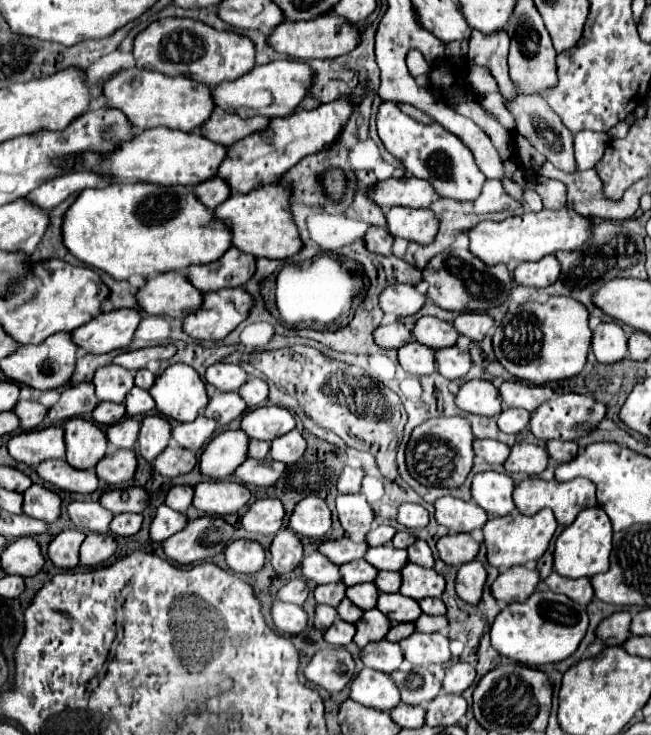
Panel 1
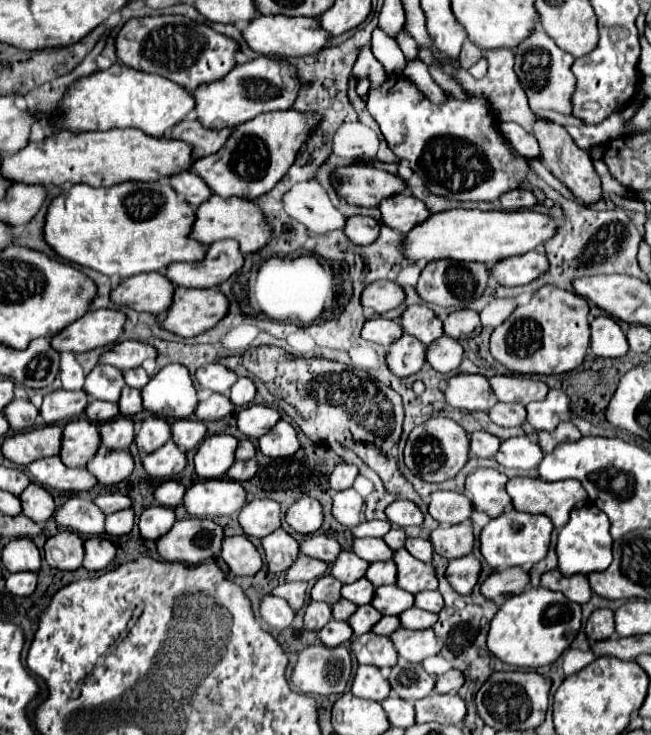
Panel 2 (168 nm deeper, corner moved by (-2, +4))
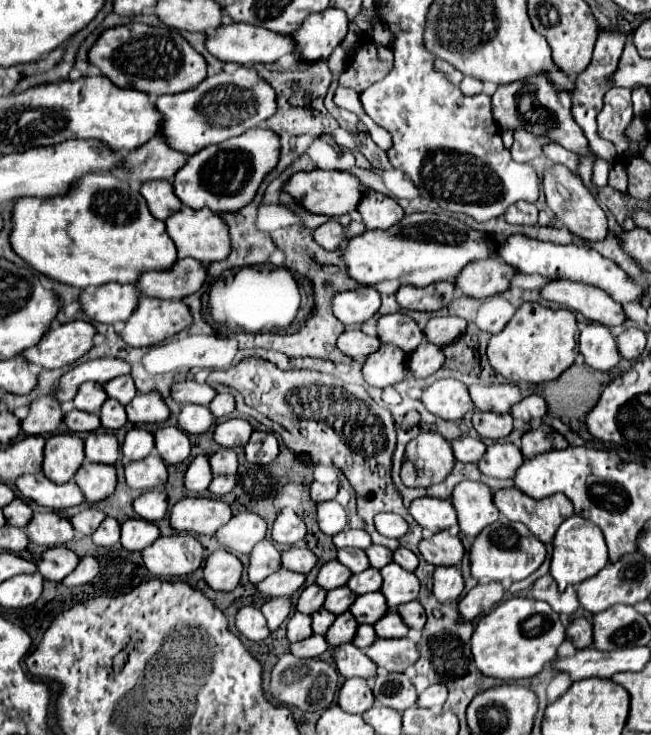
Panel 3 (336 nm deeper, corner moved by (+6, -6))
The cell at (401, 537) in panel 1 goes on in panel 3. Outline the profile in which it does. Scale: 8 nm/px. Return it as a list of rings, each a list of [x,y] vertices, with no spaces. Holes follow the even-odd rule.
[[[372,545],[366,549],[366,555],[370,559],[370,565],[376,569],[382,569],[384,565],[388,565],[392,561],[392,549],[384,547],[384,545]]]

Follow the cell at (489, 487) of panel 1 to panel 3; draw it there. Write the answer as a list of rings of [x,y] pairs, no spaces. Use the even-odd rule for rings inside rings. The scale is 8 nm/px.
[[[462,481],[454,487],[452,505],[458,513],[458,523],[462,533],[476,537],[484,527],[492,525],[498,519],[498,509],[492,501],[492,491],[484,483]]]

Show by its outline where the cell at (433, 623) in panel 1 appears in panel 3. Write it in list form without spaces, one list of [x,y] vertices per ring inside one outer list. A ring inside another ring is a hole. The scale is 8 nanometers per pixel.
[[[388,609],[388,613],[378,623],[374,623],[374,629],[376,629],[378,637],[386,637],[386,639],[406,637],[408,631],[410,631],[406,627],[406,623],[402,623],[402,619],[400,619],[396,609]]]

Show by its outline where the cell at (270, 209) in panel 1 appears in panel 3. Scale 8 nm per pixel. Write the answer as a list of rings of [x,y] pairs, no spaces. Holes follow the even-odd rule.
[[[182,207],[178,213],[166,219],[168,235],[174,241],[178,249],[178,259],[184,257],[194,257],[202,263],[212,263],[212,261],[222,261],[226,255],[230,255],[230,233],[226,227],[226,221],[220,217],[220,213],[210,211],[210,209],[200,209],[194,211],[190,207]]]

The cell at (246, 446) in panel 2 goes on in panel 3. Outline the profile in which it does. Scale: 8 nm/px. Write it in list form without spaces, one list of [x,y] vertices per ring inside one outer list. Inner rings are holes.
[[[220,447],[210,455],[210,467],[214,475],[234,475],[238,471],[238,455],[232,449]]]

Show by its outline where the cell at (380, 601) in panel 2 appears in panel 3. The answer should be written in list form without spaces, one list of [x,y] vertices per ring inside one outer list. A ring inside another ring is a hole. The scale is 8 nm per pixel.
[[[366,593],[350,607],[350,613],[356,617],[356,621],[366,625],[374,625],[378,619],[382,619],[382,615],[386,615],[386,611],[386,599],[382,599],[380,593]]]

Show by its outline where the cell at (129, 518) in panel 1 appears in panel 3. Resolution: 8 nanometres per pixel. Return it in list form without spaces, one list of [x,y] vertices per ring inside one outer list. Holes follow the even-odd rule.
[[[106,517],[92,533],[92,541],[100,547],[110,547],[120,541],[120,523],[114,517]]]

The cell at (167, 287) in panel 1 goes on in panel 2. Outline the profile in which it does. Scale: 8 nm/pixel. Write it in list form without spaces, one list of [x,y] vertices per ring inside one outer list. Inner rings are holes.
[[[152,271],[122,279],[120,285],[112,289],[110,301],[118,307],[162,315],[164,309],[170,307],[170,293],[174,293],[174,285],[170,285],[162,273]]]

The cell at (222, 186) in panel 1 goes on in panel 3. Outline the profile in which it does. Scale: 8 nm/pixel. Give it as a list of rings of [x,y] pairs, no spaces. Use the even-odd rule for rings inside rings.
[[[160,179],[154,183],[144,183],[140,193],[148,201],[152,215],[158,219],[168,219],[170,215],[174,215],[174,211],[180,211],[180,207],[182,207],[182,201],[176,199],[176,195],[174,195],[172,183],[166,179]]]

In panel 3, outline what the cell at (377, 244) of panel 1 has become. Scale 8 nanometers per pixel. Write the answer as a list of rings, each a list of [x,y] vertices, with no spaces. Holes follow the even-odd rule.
[[[328,221],[314,231],[314,239],[320,247],[332,251],[332,249],[338,249],[346,241],[346,233],[338,221]]]

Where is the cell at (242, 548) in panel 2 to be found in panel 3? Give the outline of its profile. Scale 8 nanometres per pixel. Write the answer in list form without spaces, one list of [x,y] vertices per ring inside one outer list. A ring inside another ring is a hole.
[[[214,551],[204,565],[204,579],[216,591],[232,591],[238,587],[244,573],[242,561],[230,551]]]

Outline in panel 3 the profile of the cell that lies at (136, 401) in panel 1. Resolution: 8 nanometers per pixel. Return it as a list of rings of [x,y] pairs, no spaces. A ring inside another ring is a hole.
[[[106,399],[98,415],[100,415],[102,427],[106,427],[106,429],[120,429],[128,421],[124,407],[116,399]]]

